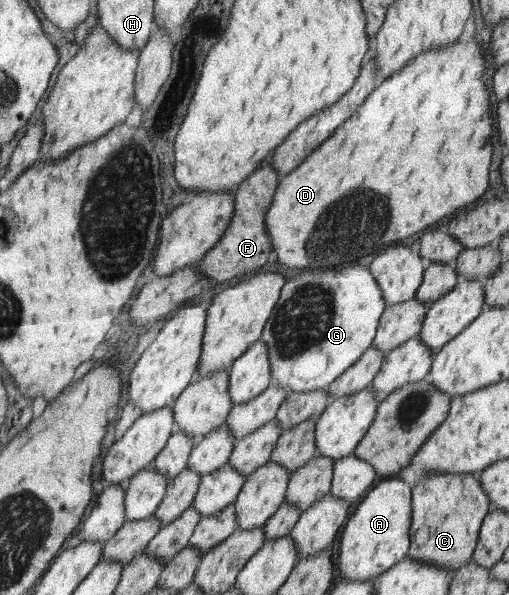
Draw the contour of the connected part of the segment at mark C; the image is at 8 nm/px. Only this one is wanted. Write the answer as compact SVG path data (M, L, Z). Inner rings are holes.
M429 474L423 478L423 483L413 487L412 503L414 517L410 529L409 557L437 567L455 570L472 559L475 543L478 542L478 531L489 511L489 500L487 500L487 495L483 492L477 476L473 474Z

